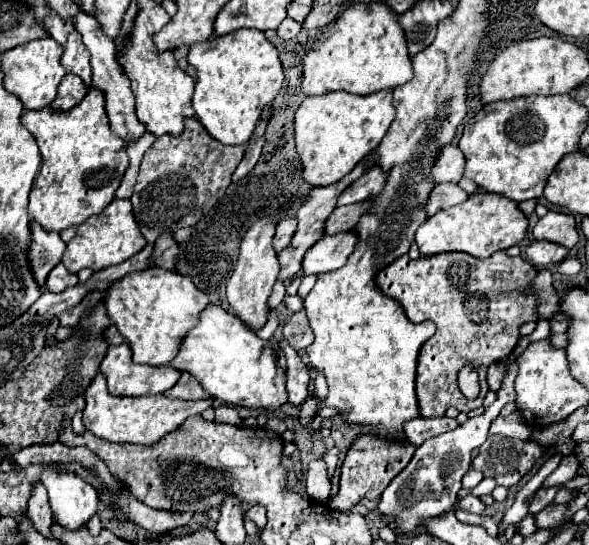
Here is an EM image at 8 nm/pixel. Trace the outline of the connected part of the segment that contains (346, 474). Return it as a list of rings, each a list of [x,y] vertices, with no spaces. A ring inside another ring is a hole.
[[[373,435],[359,437],[347,451],[347,457],[341,467],[339,493],[329,499],[329,505],[335,511],[349,511],[361,499],[377,501],[379,493],[383,493],[383,489],[387,487],[387,481],[391,481],[391,477],[395,477],[395,473],[399,473],[399,469],[403,469],[407,461],[411,461],[411,453],[415,453],[415,447],[411,443],[387,441],[387,439],[379,439]]]

